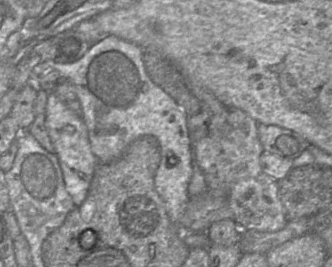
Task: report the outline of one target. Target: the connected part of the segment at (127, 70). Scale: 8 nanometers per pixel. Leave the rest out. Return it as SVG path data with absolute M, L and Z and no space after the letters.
M104 35L75 62L42 61L34 67L28 83L36 85L39 76L56 70L75 85L91 150L99 163L107 164L119 159L127 147L141 136L155 137L161 149L161 160L154 177L155 189L171 222L179 225L189 201L188 185L193 175L188 116L171 96L150 79L144 66L143 52L142 47L132 42Z

